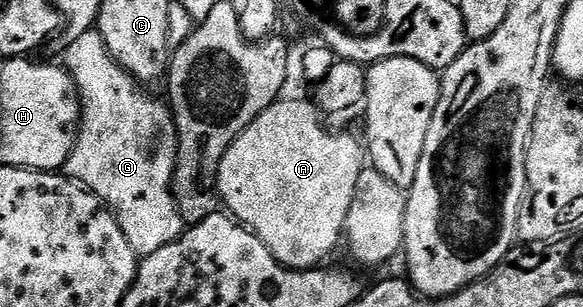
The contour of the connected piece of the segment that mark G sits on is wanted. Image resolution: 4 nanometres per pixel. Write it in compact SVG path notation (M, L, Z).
M93 29L82 33L82 37L67 47L63 55L63 66L76 82L80 94L80 130L76 133L76 144L66 164L66 174L100 198L118 221L126 241L130 241L130 249L134 249L138 257L158 253L162 245L170 245L186 230L172 196L176 125L171 110L154 96L147 95L144 92L147 90L112 60L99 31Z

